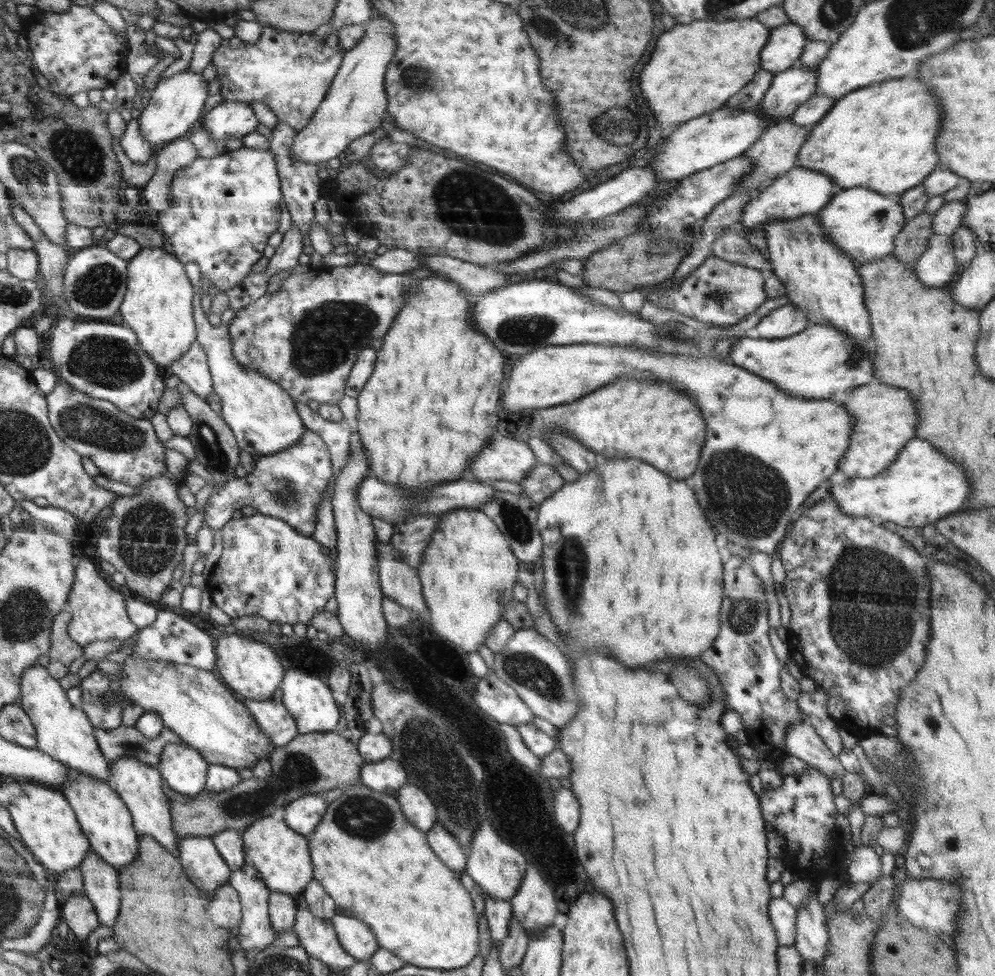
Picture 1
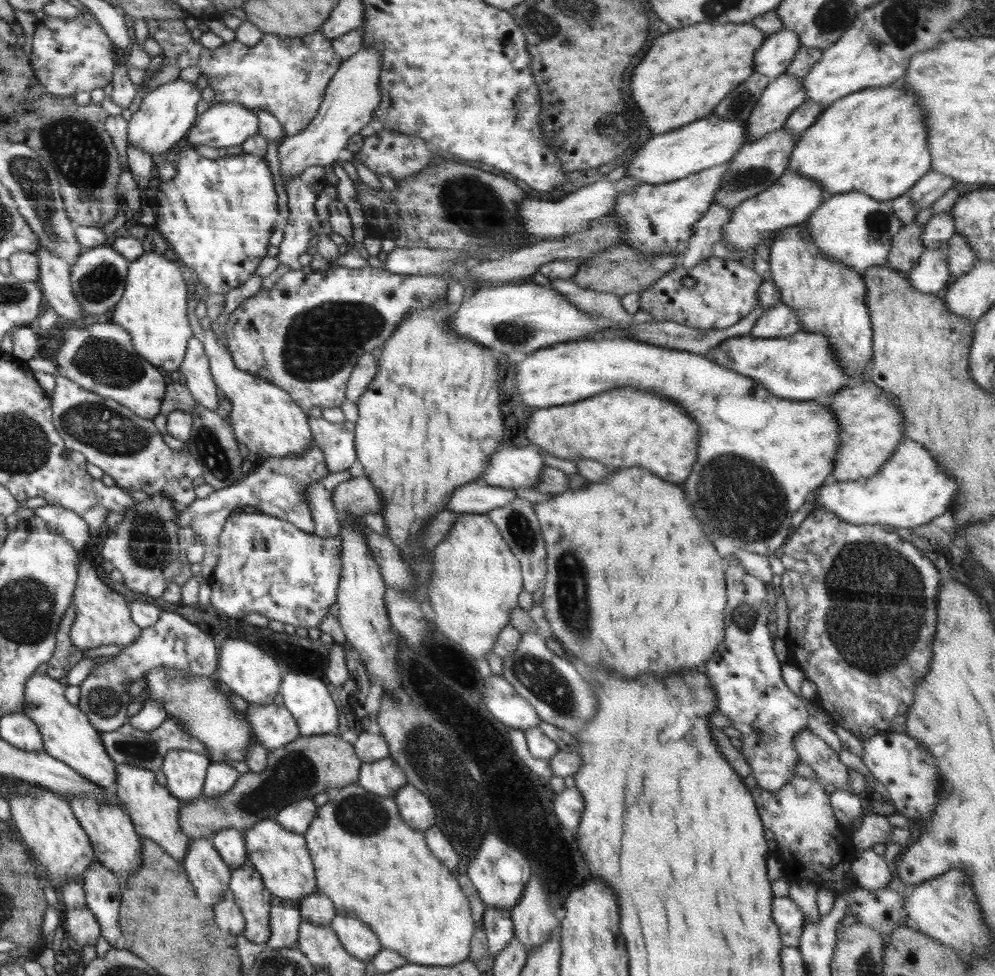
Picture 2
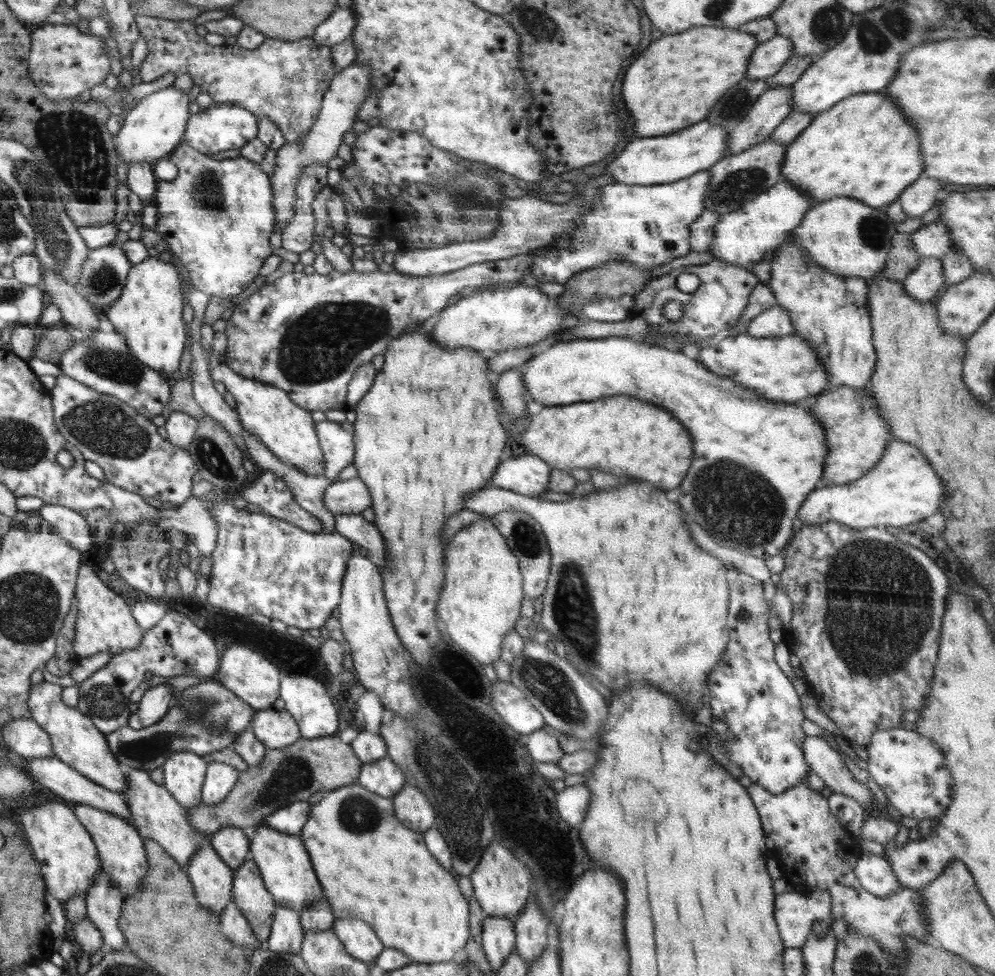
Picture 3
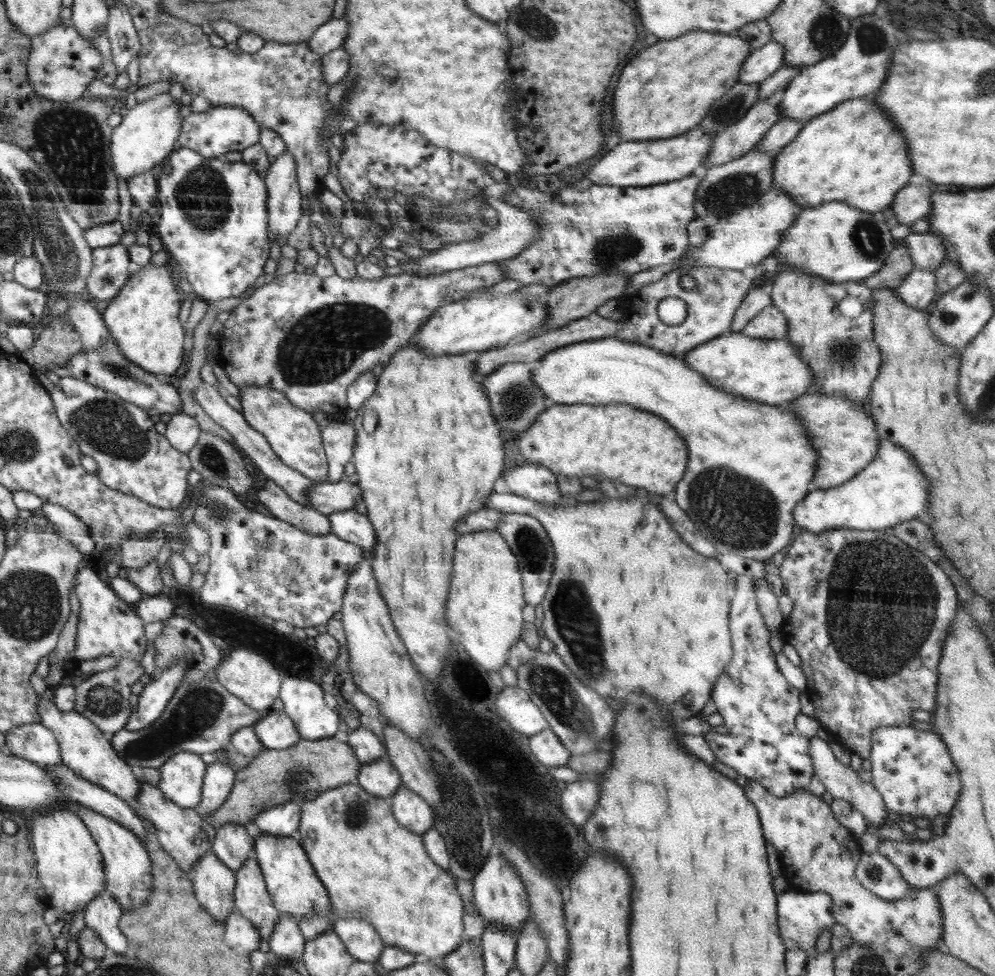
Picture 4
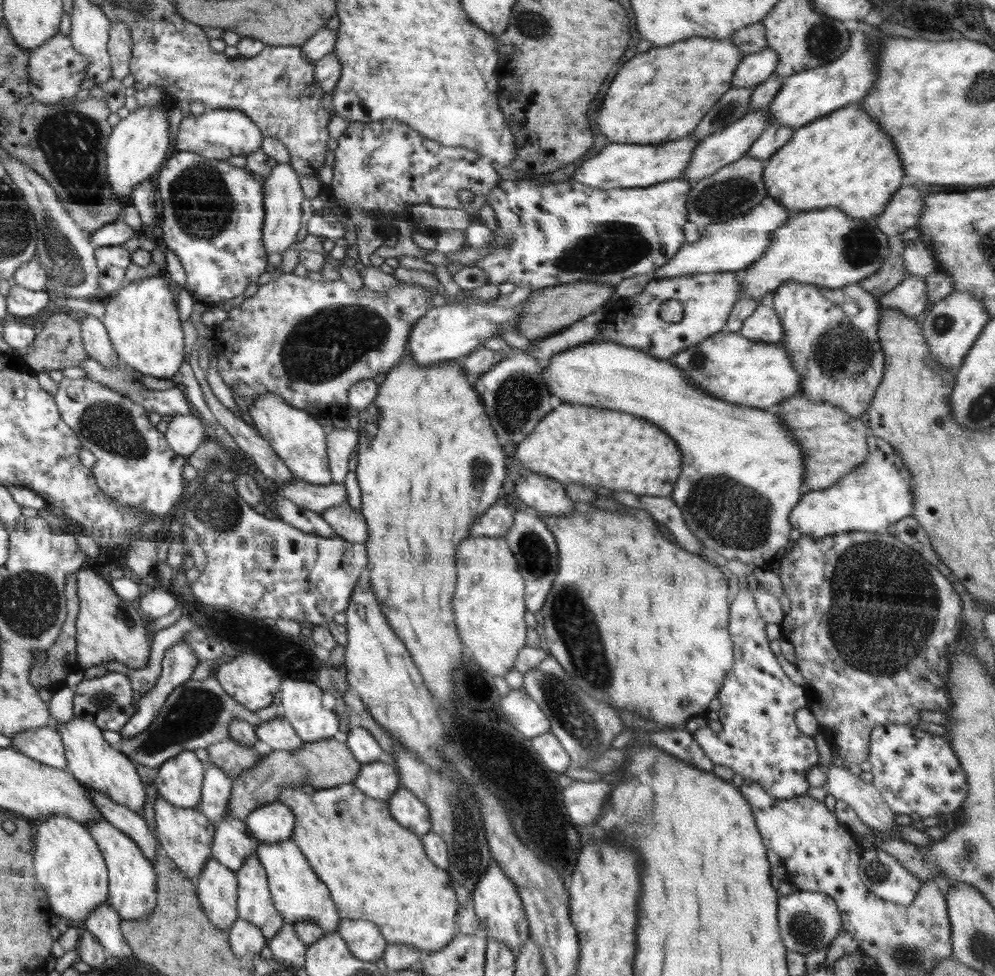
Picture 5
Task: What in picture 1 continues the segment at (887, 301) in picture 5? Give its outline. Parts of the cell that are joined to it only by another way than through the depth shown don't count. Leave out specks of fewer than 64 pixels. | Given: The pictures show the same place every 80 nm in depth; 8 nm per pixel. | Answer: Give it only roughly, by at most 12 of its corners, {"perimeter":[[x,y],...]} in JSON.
{"perimeter":[[933,234],[913,273],[944,287],[958,272],[951,236]]}

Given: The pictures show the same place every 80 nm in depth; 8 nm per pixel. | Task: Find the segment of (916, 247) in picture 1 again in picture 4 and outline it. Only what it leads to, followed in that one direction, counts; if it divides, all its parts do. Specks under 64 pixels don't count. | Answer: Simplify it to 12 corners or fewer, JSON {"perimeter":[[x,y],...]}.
{"perimeter":[[905,239],[883,267],[862,280],[871,290],[896,290],[915,268]]}

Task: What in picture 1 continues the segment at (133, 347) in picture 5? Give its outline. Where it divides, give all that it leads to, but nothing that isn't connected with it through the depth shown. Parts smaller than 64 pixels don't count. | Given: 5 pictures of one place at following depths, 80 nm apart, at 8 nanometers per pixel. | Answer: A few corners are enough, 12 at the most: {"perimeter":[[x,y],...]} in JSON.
{"perimeter":[[163,247],[130,259],[120,322],[168,369],[198,340],[194,290]]}

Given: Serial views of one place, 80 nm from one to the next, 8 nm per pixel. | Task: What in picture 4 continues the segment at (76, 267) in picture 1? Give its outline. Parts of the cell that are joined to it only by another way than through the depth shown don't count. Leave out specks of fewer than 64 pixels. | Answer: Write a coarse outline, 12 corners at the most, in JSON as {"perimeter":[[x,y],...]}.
{"perimeter":[[120,243],[93,248],[84,297],[112,301],[128,278]]}

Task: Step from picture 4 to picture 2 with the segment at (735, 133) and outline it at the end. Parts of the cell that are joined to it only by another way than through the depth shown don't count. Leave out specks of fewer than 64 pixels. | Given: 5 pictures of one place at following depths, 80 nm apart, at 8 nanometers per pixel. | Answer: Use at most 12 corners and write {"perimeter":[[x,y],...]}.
{"perimeter":[[803,78],[770,80],[747,118],[747,142],[786,124],[805,101]]}

